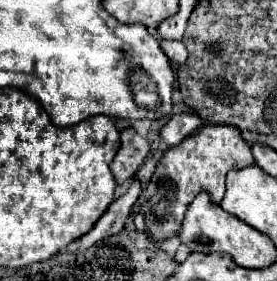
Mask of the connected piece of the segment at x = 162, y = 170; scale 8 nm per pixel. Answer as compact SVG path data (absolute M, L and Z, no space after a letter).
M204 125L180 145L168 149L156 165L146 195L140 195L140 199L136 201L138 211L144 213L146 235L156 243L178 235L184 213L198 193L206 191L210 195L210 201L220 203L224 197L226 173L232 167L244 169L250 165L254 165L254 157L250 157L248 143L242 141L238 129L230 129L228 125Z

